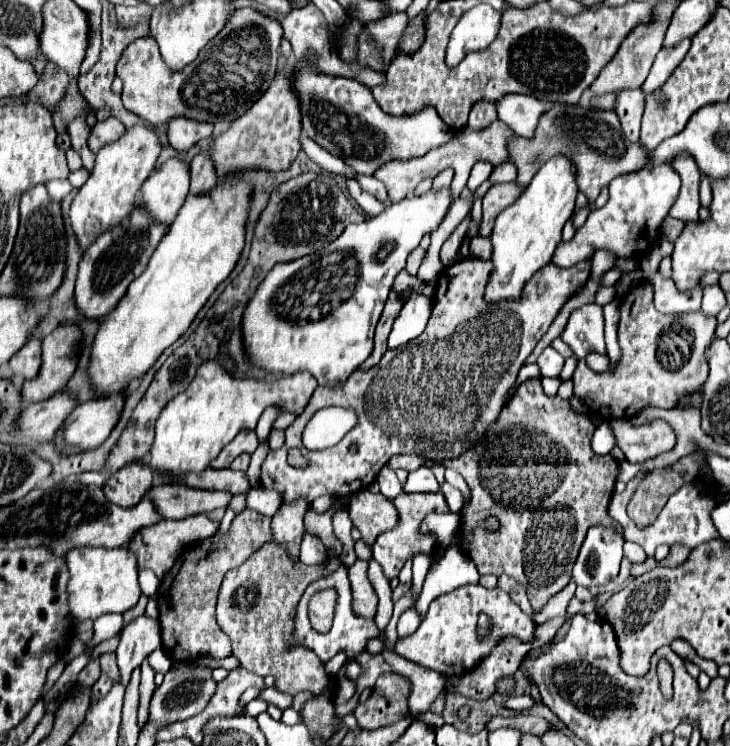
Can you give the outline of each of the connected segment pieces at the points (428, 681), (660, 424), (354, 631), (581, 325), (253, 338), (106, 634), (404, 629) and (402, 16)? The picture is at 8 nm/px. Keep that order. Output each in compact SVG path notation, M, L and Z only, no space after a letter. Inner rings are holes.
M382 653L384 659L388 661L388 665L392 669L396 669L394 673L402 675L404 679L408 679L410 683L410 695L408 695L408 707L414 713L422 713L428 711L432 701L444 691L444 677L436 675L436 671L424 671L424 667L412 667L410 663L404 663L404 659L400 659L396 653Z
M612 419L610 429L616 437L616 447L622 449L630 463L644 463L664 451L672 451L676 437L666 421L652 421L634 427L628 419Z
M340 565L340 569L336 573L332 573L326 579L314 581L308 587L308 591L304 591L304 595L298 601L298 607L296 607L296 615L294 615L294 635L292 635L292 639L290 639L288 645L292 645L292 647L306 647L306 649L314 651L322 661L330 661L336 653L346 653L348 659L356 659L366 649L366 643L370 639L376 639L376 637L380 637L380 631L378 631L378 627L376 627L374 621L354 617L354 613L352 613L352 591L350 591L350 583L348 583L348 573L346 573L346 567ZM328 587L334 587L338 591L338 605L336 605L336 613L334 613L334 625L332 625L332 629L328 633L316 633L310 627L306 603L308 603L308 599L314 593L318 593L322 589L328 589Z
M590 303L574 311L562 333L562 341L572 349L578 359L584 359L588 353L606 355L602 307Z
M450 187L430 189L420 197L408 197L400 203L392 203L380 215L370 217L364 223L348 225L340 239L332 241L328 247L316 251L314 255L306 255L304 259L296 259L292 263L276 265L268 273L268 279L264 279L264 283L258 287L256 295L244 311L242 335L248 355L252 355L252 359L256 359L256 363L266 367L268 371L276 371L282 375L308 371L322 387L346 383L346 379L372 353L374 329L380 321L396 275L406 267L408 255L420 245L422 237L430 235L434 229L440 227L450 205Z
M108 613L108 615L102 615L100 619L94 621L94 637L92 641L86 645L86 651L92 651L98 643L118 635L122 629L122 615L118 613Z
M412 605L412 607L406 609L406 611L400 615L400 619L398 619L398 637L408 637L408 635L412 635L412 633L420 627L420 623L422 623L420 613L418 613L418 609Z
M394 13L382 21L366 25L366 31L372 35L372 39L378 45L382 45L382 49L384 49L384 71L392 61L392 57L396 53L396 45L402 39L406 27L408 27L406 13L398 13L398 15Z

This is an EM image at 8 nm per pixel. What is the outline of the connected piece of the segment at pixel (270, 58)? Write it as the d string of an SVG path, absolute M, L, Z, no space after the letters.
M238 9L224 31L200 51L198 59L182 71L158 67L158 45L154 39L134 41L118 61L116 73L124 81L122 103L150 125L168 123L174 117L188 117L206 123L230 123L244 115L276 77L282 27L278 21L254 9Z

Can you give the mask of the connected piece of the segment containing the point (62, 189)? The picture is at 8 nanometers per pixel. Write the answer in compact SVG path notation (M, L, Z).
M50 181L50 183L46 183L46 187L48 187L48 193L52 195L52 199L56 199L56 201L62 201L72 191L72 185L68 181Z

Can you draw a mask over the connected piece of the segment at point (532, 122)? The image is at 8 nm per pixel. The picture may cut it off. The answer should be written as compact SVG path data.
M506 95L496 101L498 119L504 121L518 137L532 139L538 127L538 119L546 113L546 107L540 99L530 95Z

